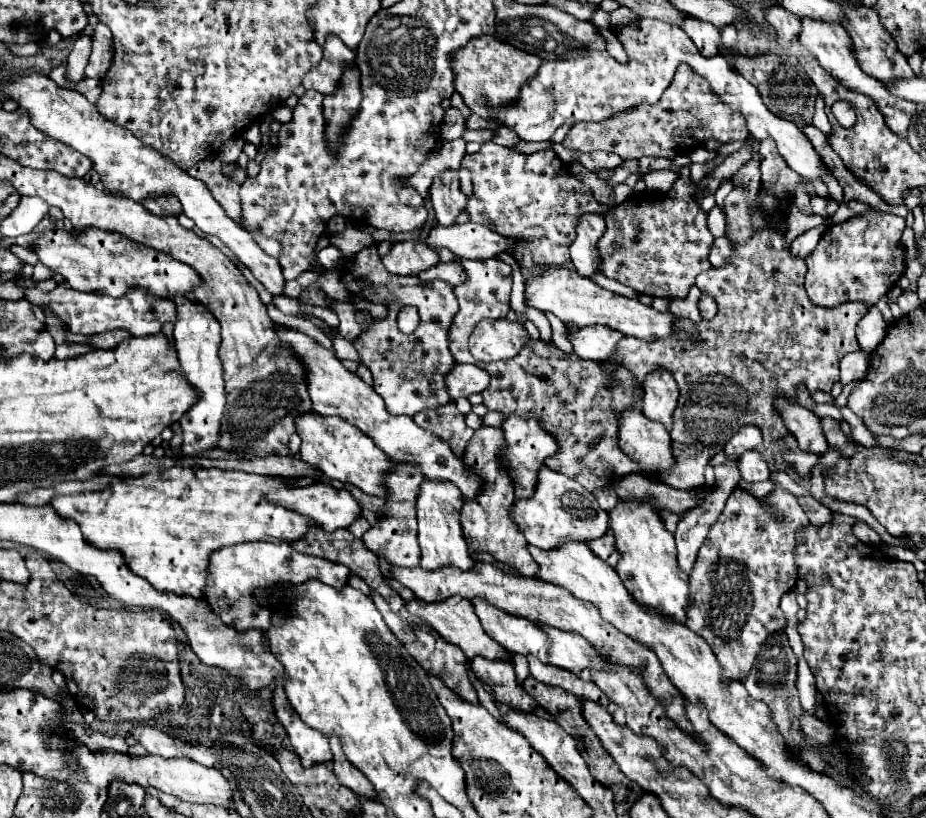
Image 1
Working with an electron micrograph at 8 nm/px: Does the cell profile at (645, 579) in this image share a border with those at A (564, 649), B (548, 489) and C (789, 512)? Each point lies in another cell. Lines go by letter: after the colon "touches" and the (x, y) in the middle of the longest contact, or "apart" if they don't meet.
A: apart
B: touches (608, 520)
C: touches (688, 599)

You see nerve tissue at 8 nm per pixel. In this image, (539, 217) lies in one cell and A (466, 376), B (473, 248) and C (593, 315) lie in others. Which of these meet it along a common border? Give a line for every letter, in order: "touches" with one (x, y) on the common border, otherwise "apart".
A: apart
B: touches (497, 232)
C: touches (555, 267)

